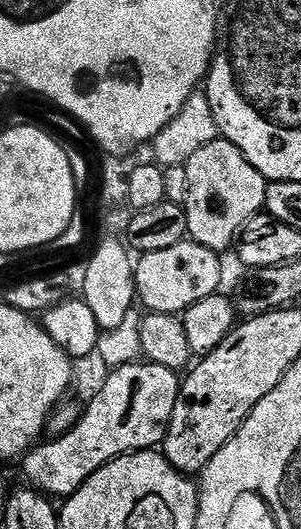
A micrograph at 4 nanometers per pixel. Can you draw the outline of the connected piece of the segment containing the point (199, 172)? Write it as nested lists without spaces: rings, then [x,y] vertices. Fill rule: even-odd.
[[[218,137],[210,145],[202,145],[184,167],[188,178],[188,233],[191,242],[206,245],[217,253],[237,242],[242,228],[255,215],[264,211],[269,180],[264,178],[244,154],[230,142]]]

